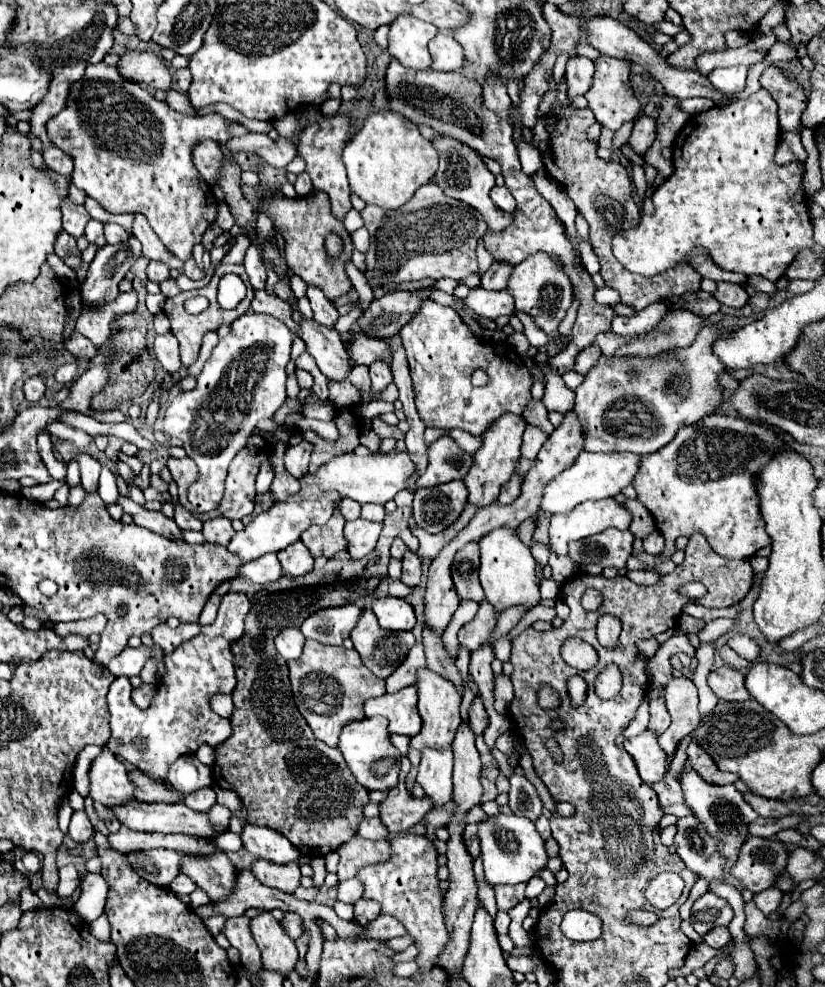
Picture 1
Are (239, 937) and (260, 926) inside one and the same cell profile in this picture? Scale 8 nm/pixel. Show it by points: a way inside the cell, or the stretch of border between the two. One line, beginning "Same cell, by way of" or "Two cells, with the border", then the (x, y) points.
Two cells, with the border (250, 920), (250, 932), (253, 936), (253, 939), (255, 940), (255, 943), (257, 944), (257, 947), (259, 948), (262, 964)

